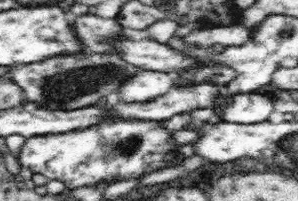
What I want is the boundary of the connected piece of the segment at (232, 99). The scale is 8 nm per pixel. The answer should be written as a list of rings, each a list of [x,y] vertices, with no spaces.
[[[261,90],[239,91],[229,95],[221,93],[212,100],[215,119],[249,124],[267,121],[273,112],[274,98]]]

